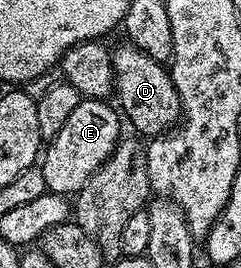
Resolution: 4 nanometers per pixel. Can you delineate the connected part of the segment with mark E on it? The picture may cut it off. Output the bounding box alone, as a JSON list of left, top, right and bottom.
[39,99,121,196]

